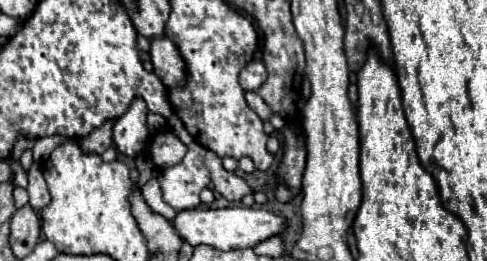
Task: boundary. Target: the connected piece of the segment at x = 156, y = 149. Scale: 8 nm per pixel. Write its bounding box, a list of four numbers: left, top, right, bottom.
[149,131,187,169]

